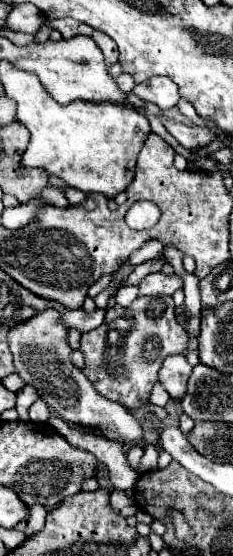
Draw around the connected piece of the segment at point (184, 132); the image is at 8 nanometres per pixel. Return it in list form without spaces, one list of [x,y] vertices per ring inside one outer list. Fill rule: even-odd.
[[[161,118],[161,124],[167,128],[167,132],[183,146],[183,148],[189,148],[193,150],[195,144],[199,146],[205,146],[213,140],[213,136],[205,130],[205,128],[189,128],[181,122],[173,122],[169,118]]]

